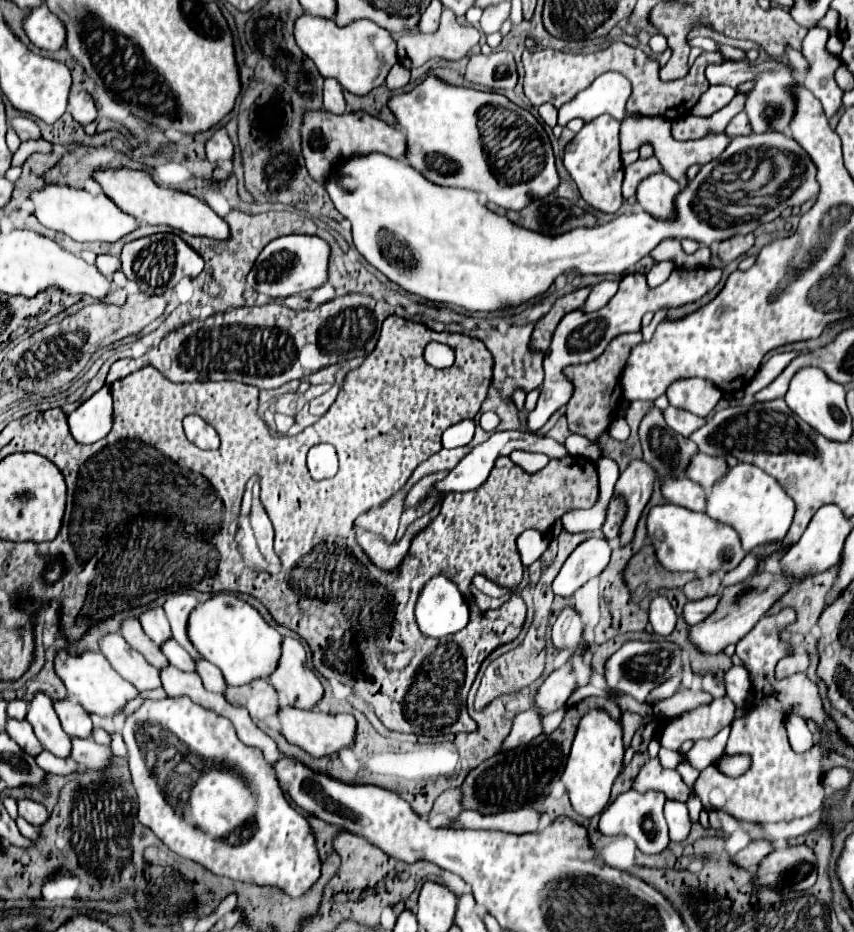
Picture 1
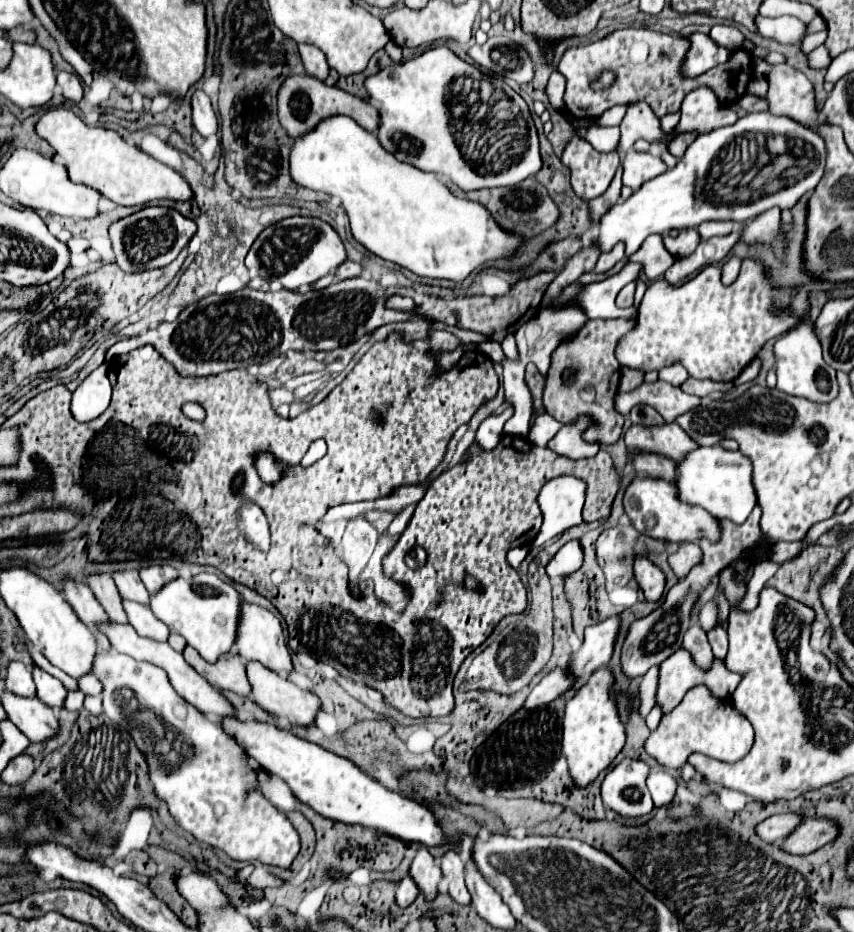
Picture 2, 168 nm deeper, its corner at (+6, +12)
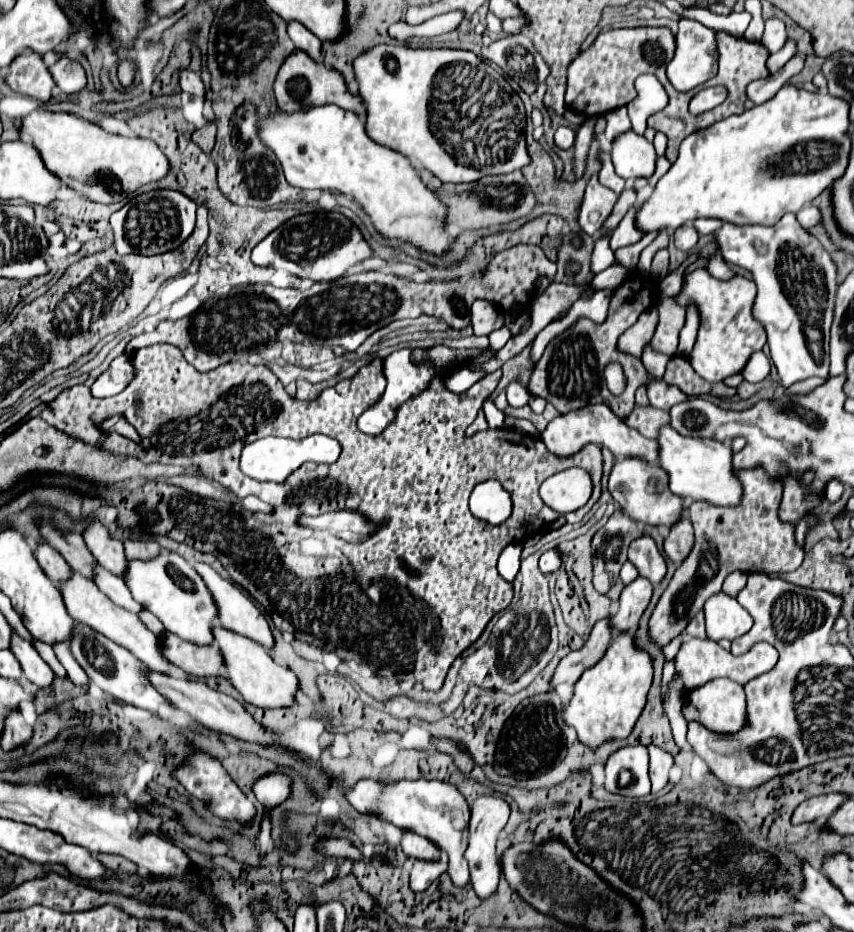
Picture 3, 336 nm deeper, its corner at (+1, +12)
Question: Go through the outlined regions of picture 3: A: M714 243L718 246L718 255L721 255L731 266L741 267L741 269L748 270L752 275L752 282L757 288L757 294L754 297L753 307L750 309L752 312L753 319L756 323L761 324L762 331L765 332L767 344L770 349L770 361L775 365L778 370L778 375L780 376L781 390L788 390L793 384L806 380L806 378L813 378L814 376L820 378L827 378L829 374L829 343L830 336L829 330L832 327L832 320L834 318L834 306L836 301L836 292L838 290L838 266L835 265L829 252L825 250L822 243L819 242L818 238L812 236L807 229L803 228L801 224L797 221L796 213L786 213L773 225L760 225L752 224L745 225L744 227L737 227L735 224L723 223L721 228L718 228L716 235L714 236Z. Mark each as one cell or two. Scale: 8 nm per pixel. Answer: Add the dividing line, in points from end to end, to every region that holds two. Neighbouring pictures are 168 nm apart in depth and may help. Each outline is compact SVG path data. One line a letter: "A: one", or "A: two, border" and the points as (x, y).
A: one

